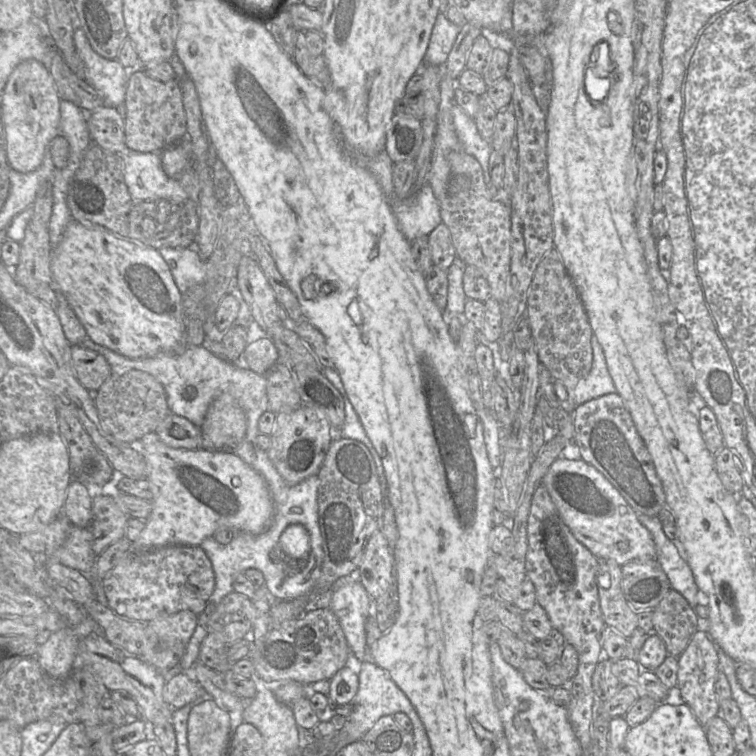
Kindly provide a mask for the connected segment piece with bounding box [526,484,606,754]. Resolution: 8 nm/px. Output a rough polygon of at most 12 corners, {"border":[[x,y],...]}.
{"border":[[543,484],[532,497],[526,577],[578,653],[573,732],[589,754],[592,677],[606,627],[600,560]]}

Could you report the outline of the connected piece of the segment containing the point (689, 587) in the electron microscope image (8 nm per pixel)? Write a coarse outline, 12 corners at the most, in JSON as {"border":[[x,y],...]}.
{"border":[[638,514],[671,588],[695,610],[699,589],[682,549],[658,517]]}

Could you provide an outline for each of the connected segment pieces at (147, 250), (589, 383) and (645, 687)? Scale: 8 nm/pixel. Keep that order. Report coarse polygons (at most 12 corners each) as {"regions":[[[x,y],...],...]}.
{"regions":[[[72,220],[54,286],[94,343],[188,347],[157,249]],[[592,334],[590,372],[574,389],[576,405],[616,393],[603,349]],[[635,657],[613,661],[621,686],[661,703],[668,690]]]}

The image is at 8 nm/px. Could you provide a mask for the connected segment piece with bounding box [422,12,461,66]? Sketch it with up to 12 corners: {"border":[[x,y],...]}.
{"border":[[439,12],[422,66],[444,66],[460,29]]}

